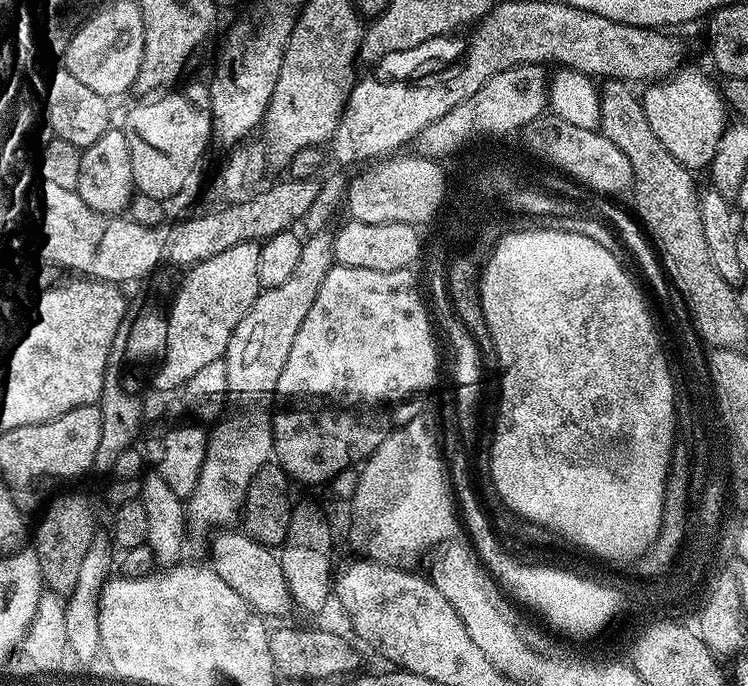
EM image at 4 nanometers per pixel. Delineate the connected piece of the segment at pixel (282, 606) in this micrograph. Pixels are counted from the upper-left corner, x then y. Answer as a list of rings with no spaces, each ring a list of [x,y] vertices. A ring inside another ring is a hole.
[[[232,528],[221,529],[213,536],[210,566],[222,578],[222,582],[234,590],[234,594],[241,596],[254,612],[265,618],[284,616],[288,611],[293,611],[292,595],[286,586],[286,580],[282,578],[279,557],[267,545]]]

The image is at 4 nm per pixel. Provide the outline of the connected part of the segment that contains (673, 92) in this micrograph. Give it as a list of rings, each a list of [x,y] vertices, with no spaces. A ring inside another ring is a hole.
[[[681,66],[671,76],[649,83],[645,87],[648,89],[642,92],[642,103],[646,122],[650,122],[650,130],[654,130],[658,142],[662,142],[662,146],[666,146],[666,150],[670,150],[670,154],[674,154],[674,158],[678,158],[678,162],[682,162],[682,166],[686,166],[690,170],[707,169],[718,150],[718,142],[730,123],[730,117],[728,117],[730,112],[726,107],[721,89],[717,85],[716,88],[712,85],[711,78],[700,68],[688,67]]]

